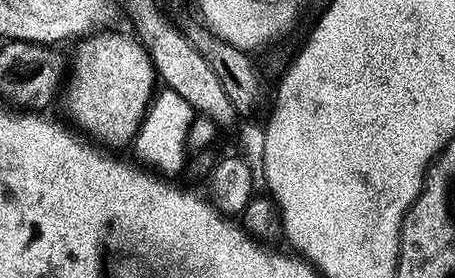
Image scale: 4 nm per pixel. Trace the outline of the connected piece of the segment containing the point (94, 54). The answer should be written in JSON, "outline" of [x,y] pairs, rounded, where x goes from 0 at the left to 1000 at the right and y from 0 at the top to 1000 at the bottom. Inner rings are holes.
{"outline":[[[209,119],[165,155],[167,183],[160,187],[158,209],[154,194],[154,263],[147,270],[145,306],[136,324],[141,396],[149,406],[147,435],[196,500],[231,529],[273,522],[279,529],[305,478],[316,421],[334,374],[338,327],[347,309],[347,277],[332,205],[310,147],[292,133],[288,119],[281,119],[284,126],[242,119]]]}

